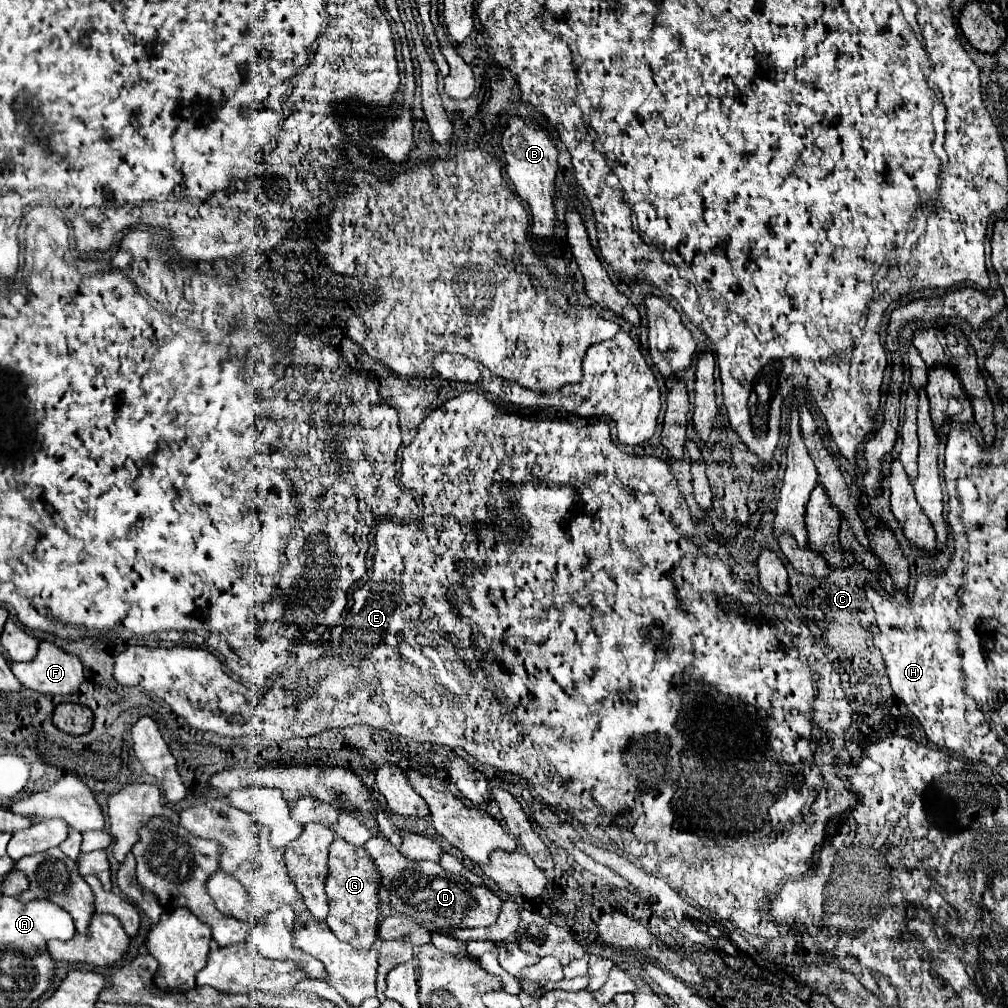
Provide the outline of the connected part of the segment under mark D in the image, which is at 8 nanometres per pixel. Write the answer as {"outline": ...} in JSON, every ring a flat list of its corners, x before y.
{"outline":[[373,836,365,848,373,856,377,870,381,872,381,884,389,888,389,900,397,914,403,914,417,924,431,922,439,930,457,930,457,928,479,928,493,926,503,900,485,886,473,886,461,876,451,874,441,868,439,862,419,860,417,864,407,862,395,846,383,836]]}

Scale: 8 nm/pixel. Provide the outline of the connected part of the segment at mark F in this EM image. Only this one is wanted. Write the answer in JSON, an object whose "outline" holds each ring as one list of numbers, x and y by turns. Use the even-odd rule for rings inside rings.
{"outline":[[41,642,37,656,31,662,11,664,11,670,13,670,15,678,21,682,21,686,35,690,35,692,41,692,41,694,73,694,79,690,81,682,85,680,83,678,83,666,81,666,79,658,59,650,51,642]]}

